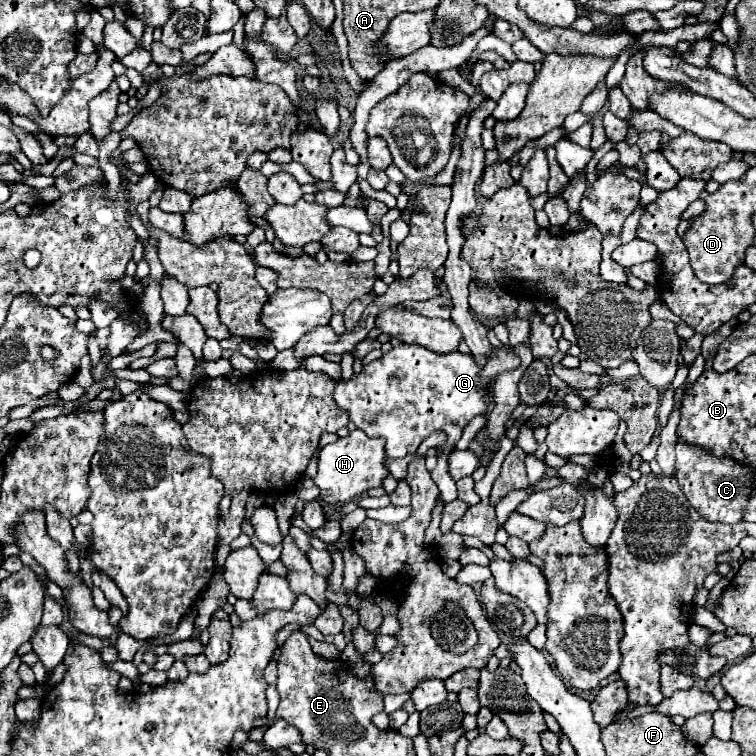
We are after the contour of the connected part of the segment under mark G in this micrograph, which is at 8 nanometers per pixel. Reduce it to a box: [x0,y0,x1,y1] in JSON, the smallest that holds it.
[334,343,520,503]

